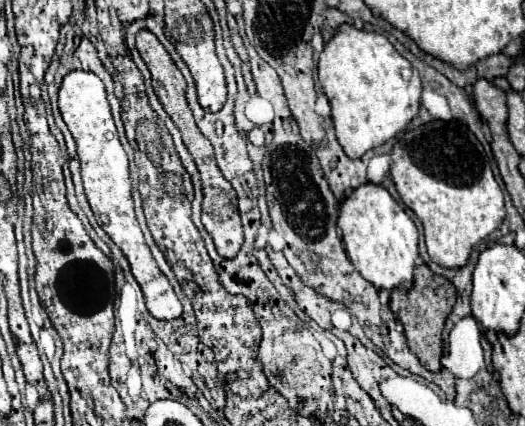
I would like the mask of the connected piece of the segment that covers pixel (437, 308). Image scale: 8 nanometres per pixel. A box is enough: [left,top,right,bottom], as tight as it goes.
[390,264,456,372]

